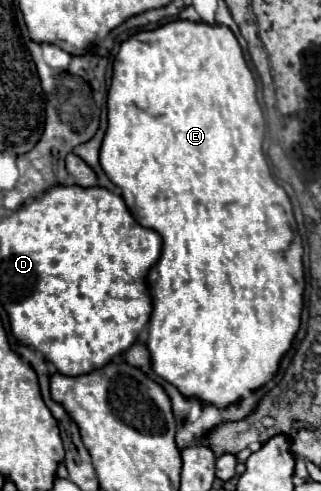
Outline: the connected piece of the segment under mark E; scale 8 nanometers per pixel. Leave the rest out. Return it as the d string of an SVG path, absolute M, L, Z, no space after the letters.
M176 19L160 25L152 31L138 31L130 35L122 45L112 65L112 83L108 91L108 129L100 149L100 165L108 179L122 189L122 197L136 217L136 221L156 231L162 237L162 255L158 263L148 273L148 287L152 289L152 317L148 333L148 349L152 359L152 369L156 375L164 377L168 383L180 389L182 395L194 397L202 403L212 403L214 407L226 407L236 403L242 395L258 389L278 369L282 355L290 349L296 331L300 329L302 295L304 295L304 265L302 265L302 241L296 231L292 203L286 191L274 181L264 151L264 115L256 99L256 79L244 59L242 47L226 25L208 25L204 21L184 21Z

